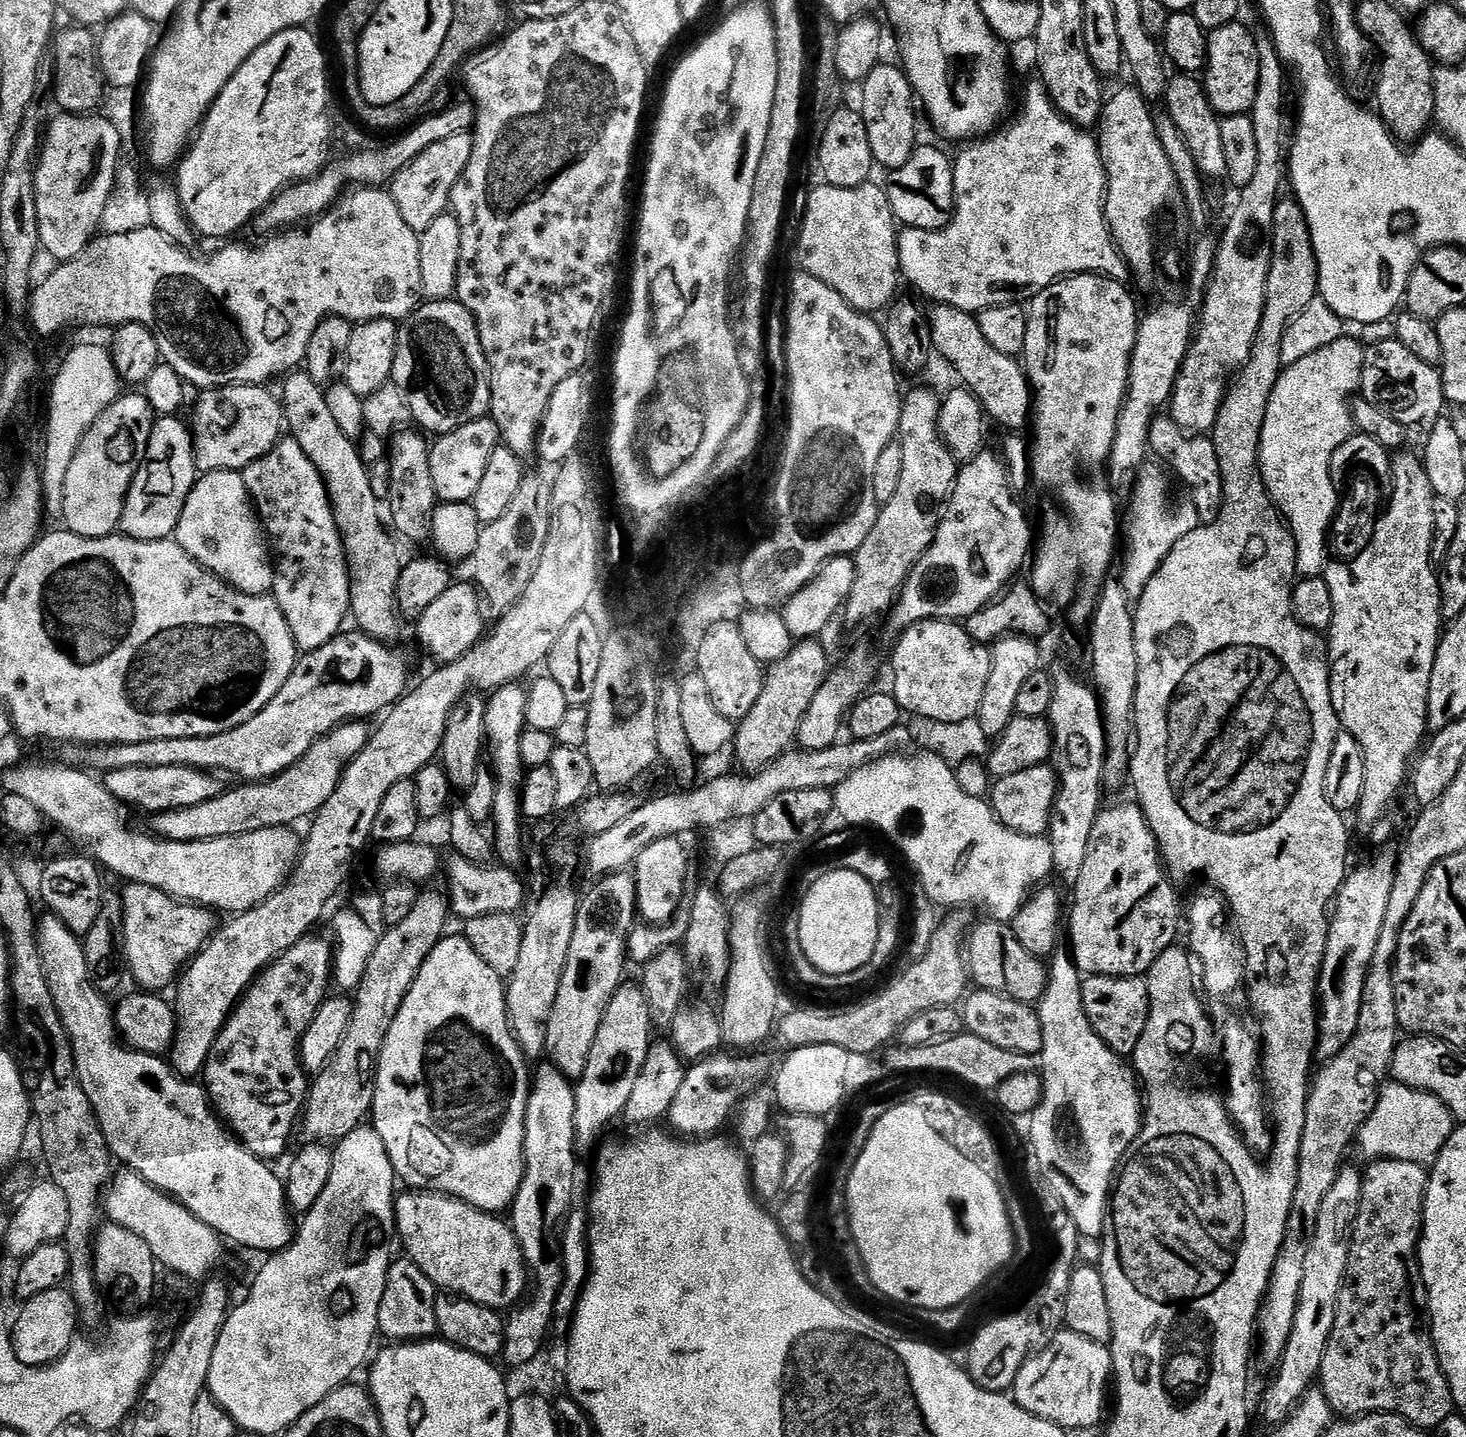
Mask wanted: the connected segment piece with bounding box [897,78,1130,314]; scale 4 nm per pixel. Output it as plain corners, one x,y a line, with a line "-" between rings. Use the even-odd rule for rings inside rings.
1033,78
1028,85
1024,88
1024,109
1017,114
1013,115
1011,119
1007,121
1003,126
997,127
991,134
985,135
983,138
977,138
964,148
960,153
954,156
954,171
956,174
956,211
952,213
952,223
947,224
946,227
940,228
936,232
927,232
926,230
918,230
917,228
905,227
903,231
899,233
899,240
897,242
898,258
900,259
899,275
909,280
918,291
924,296
929,296
929,301
937,304
949,304
954,306
958,310
963,312
971,312
973,314
979,314
984,311
985,308
993,308
994,306
1002,306
1003,304
1020,304
1021,302
1031,301
1033,296
1039,294
1042,290
1046,290
1051,284
1055,284
1058,280
1063,280
1066,276
1079,276
1081,274
1095,274
1098,276
1108,276
1111,280
1119,280
1121,282
1129,279
1130,273
1128,270
1128,263
1125,262
1124,256
1116,248
1115,242
1112,241
1112,233
1108,231
1108,223
1104,217
1104,197
1108,191
1108,176
1104,172
1104,163
1100,157
1100,146
1097,137
1093,135
1091,131
1081,130
1076,127
1075,124
1064,117
1054,105
1052,105
1052,99
1049,98
1047,90
1045,90
1043,83
1039,79

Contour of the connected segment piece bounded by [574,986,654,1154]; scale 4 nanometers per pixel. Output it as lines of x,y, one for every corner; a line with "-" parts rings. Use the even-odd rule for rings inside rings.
622,986
610,998
606,1014
602,1014
602,1026
598,1026
598,1035
588,1054
583,1075
575,1083
575,1144
577,1153
593,1150
606,1126
623,1113
631,1091
646,1062
646,1054
652,1043
654,1025
650,1008
639,986

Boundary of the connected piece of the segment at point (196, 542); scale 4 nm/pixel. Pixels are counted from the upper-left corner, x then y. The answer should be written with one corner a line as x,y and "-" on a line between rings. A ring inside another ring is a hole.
208,470
197,479
186,498
182,518
174,533
176,543
202,567
225,580
229,586
251,596
272,591
274,560
260,517
246,490
243,475
236,470

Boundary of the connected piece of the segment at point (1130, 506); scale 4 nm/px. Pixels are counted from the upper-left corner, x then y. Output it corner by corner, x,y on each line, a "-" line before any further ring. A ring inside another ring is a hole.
1156,462
1145,463
1140,468
1136,485
1133,486
1133,492
1126,504
1128,513
1123,513
1122,516
1124,569
1118,572
1118,579
1131,598
1138,598
1143,594
1150,578
1154,578
1158,566
1162,566
1166,554
1170,554
1170,550
1174,550
1174,546
1178,546
1178,542
1182,542
1186,534
1201,527
1198,510
1194,510
1191,500
1181,499
1181,504
1176,508
1175,502
1172,501
1173,481
1169,473
1159,463
1152,463

